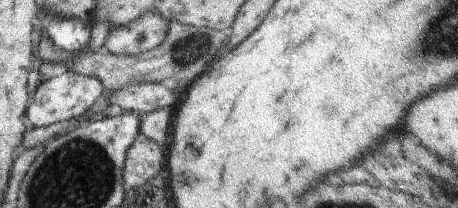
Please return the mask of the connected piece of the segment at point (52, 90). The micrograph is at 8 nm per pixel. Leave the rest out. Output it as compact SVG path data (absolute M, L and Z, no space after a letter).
M66 70L59 76L33 84L26 113L33 129L46 128L49 125L82 116L90 107L98 103L103 91L103 87L96 78Z

